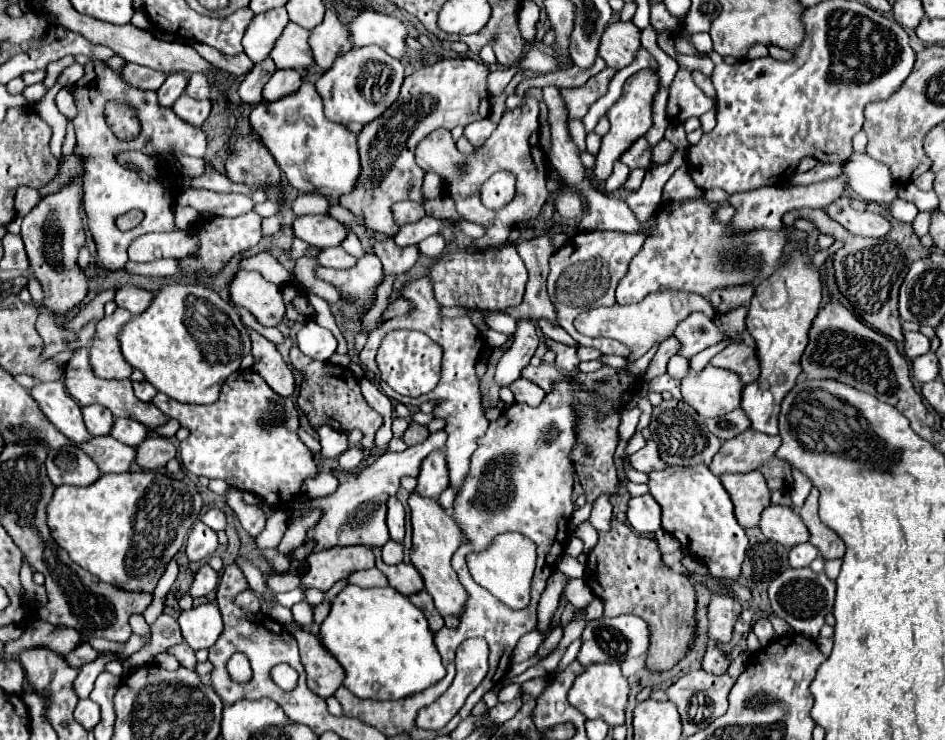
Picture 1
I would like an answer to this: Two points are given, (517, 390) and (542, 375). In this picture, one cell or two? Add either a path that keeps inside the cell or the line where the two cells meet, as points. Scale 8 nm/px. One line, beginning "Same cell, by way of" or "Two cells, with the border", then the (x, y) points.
Two cells, with the border (521, 377), (525, 378), (526, 380), (530, 380), (530, 382), (534, 382), (534, 384), (538, 384), (540, 388), (543, 388), (545, 391), (547, 391)

